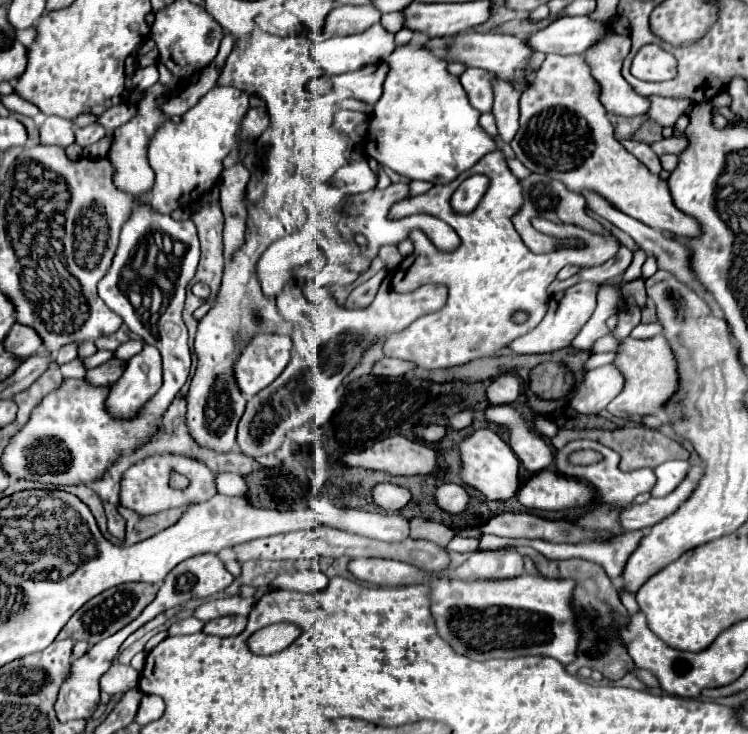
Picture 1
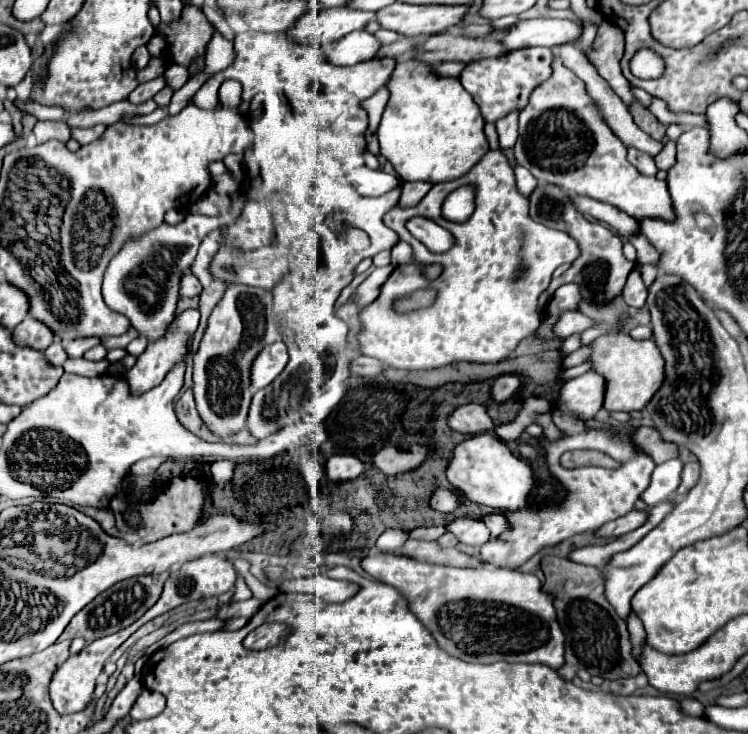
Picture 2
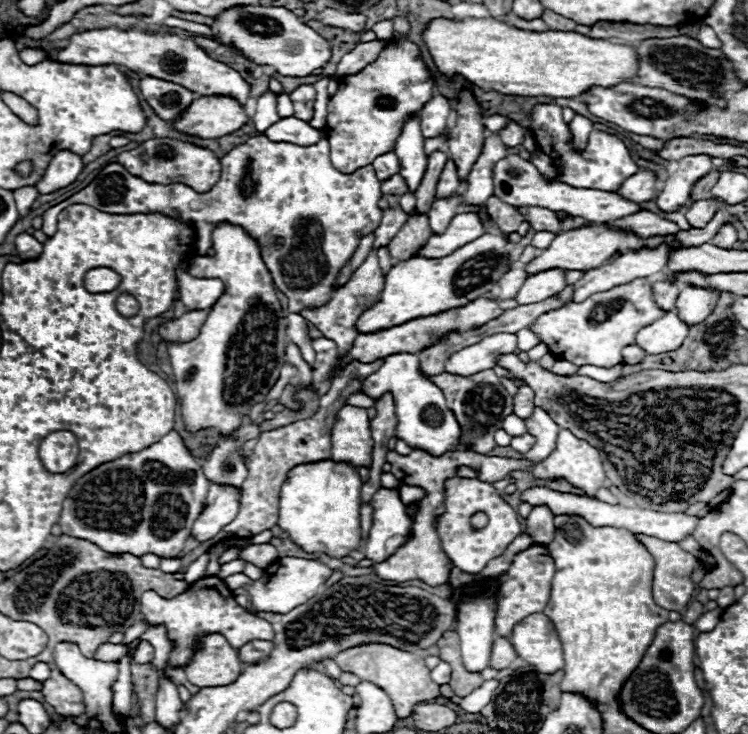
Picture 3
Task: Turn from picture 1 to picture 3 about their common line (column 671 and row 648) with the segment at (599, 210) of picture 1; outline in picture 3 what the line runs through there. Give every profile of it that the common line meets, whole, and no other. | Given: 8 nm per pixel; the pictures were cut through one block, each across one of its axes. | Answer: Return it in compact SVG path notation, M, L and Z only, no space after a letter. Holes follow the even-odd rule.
M250 640L246 646L238 648L238 658L246 664L254 664L260 660L266 660L270 656L270 650L274 648L272 642L266 640Z

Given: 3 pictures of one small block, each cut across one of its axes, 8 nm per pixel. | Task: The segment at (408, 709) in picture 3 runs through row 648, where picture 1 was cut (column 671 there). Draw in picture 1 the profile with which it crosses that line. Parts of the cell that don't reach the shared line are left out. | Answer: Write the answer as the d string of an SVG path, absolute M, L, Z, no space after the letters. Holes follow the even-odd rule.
M658 334L650 340L626 338L616 354L618 356L614 364L624 374L626 384L622 394L608 404L608 412L614 416L620 416L620 412L628 416L634 416L634 414L648 416L662 410L664 402L668 402L668 398L676 394L676 380L680 380L676 378L676 356L672 354L672 348L668 346L668 340L664 338L664 334Z

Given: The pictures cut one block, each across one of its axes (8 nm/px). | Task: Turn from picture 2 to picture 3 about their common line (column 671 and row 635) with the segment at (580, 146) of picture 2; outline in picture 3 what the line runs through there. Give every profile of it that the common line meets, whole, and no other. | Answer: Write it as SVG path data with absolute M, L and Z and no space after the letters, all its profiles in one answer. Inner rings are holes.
M204 634L184 672L188 680L200 688L228 686L240 676L242 662L238 662L238 652L226 638L220 634Z

